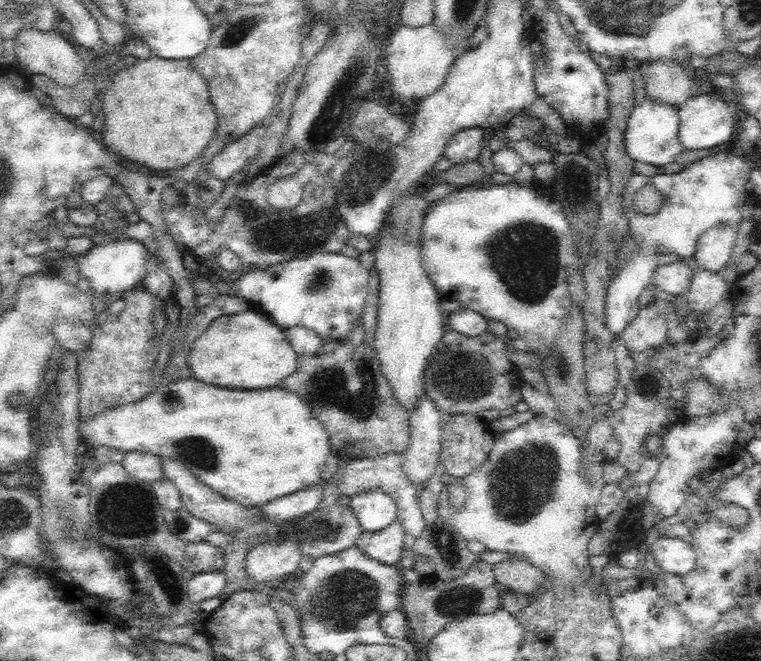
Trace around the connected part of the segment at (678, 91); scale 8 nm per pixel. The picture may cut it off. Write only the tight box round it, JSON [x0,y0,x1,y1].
[638,59,694,108]

